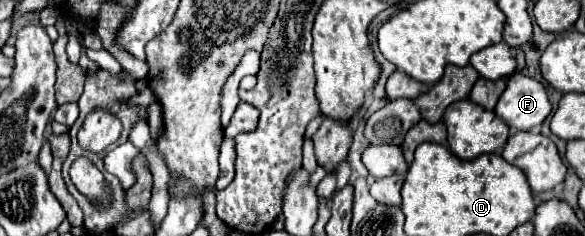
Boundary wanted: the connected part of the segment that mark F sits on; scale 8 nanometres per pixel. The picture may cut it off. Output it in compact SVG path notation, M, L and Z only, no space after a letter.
M516 72L508 78L506 90L502 92L494 112L508 122L512 130L532 130L546 120L552 112L552 104L542 82Z

